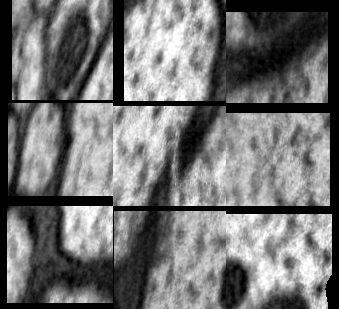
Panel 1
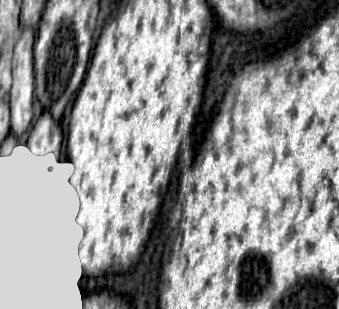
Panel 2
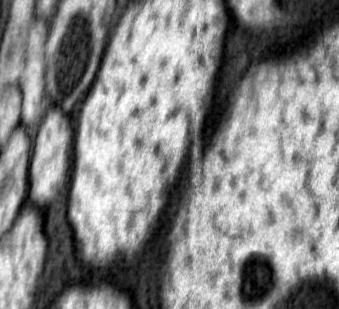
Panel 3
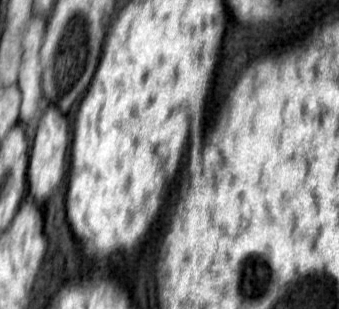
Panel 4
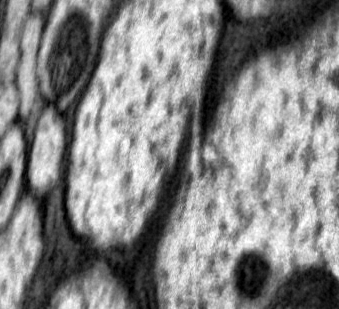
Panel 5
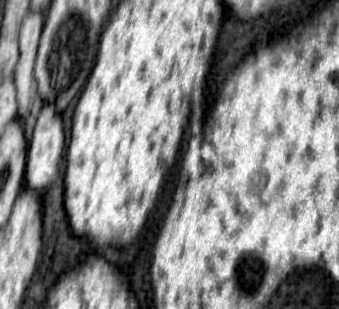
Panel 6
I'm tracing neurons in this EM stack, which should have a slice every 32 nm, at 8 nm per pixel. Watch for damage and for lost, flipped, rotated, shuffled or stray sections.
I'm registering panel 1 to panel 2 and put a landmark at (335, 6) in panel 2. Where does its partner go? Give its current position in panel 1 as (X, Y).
(323, 24)

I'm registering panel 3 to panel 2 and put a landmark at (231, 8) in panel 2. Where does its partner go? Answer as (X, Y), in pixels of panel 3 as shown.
(248, 11)

